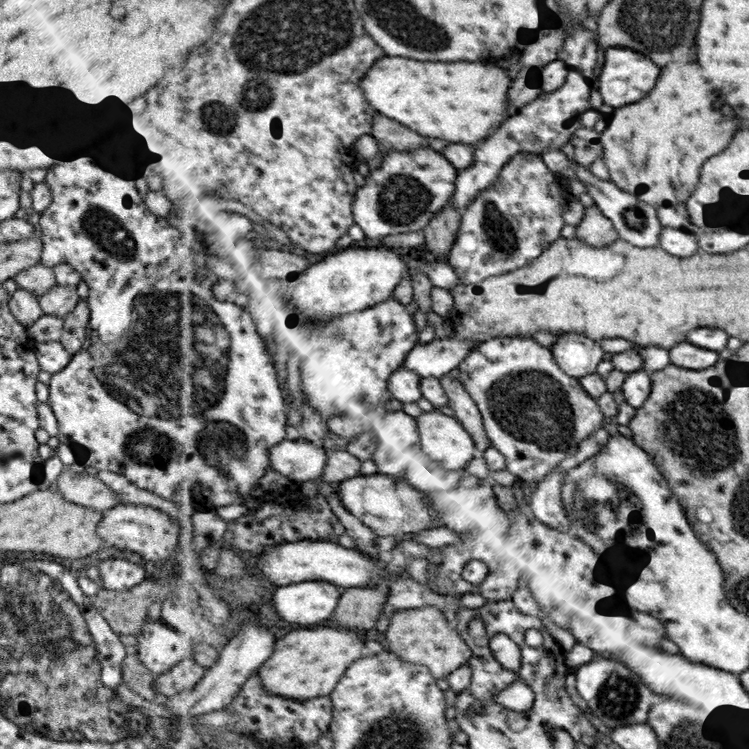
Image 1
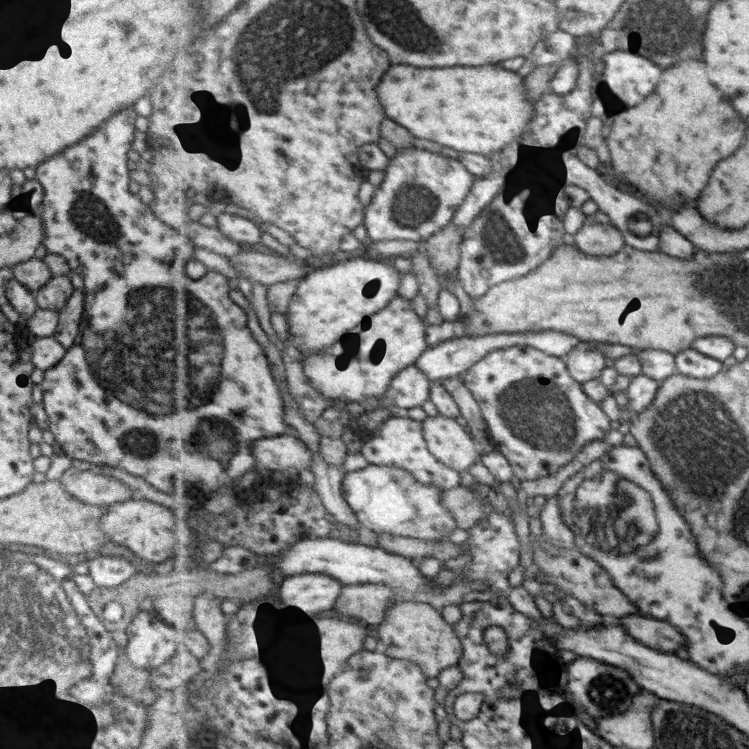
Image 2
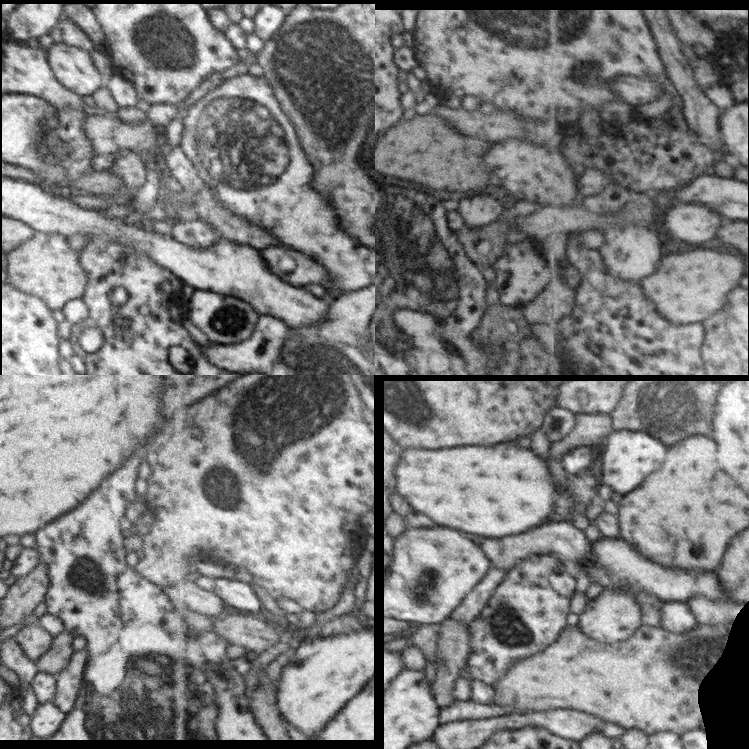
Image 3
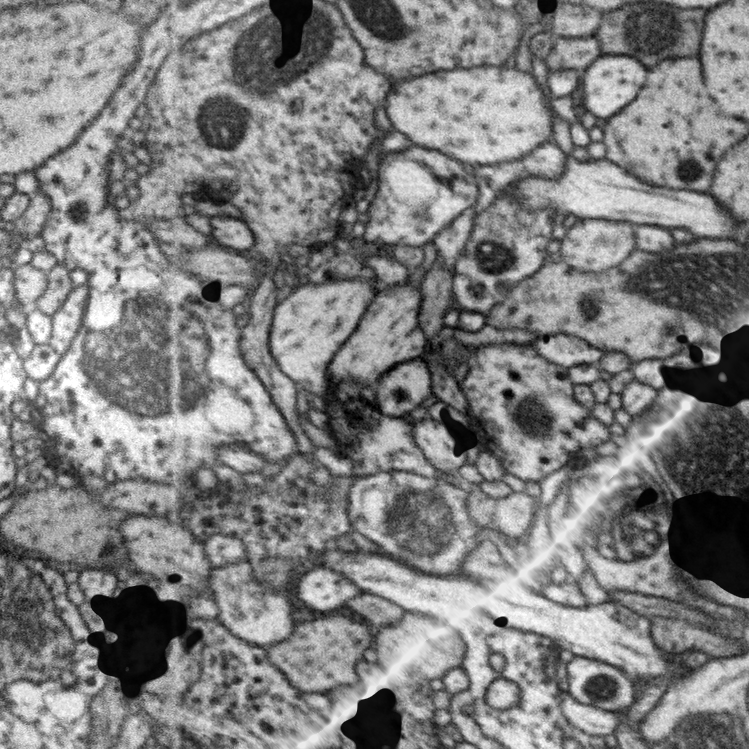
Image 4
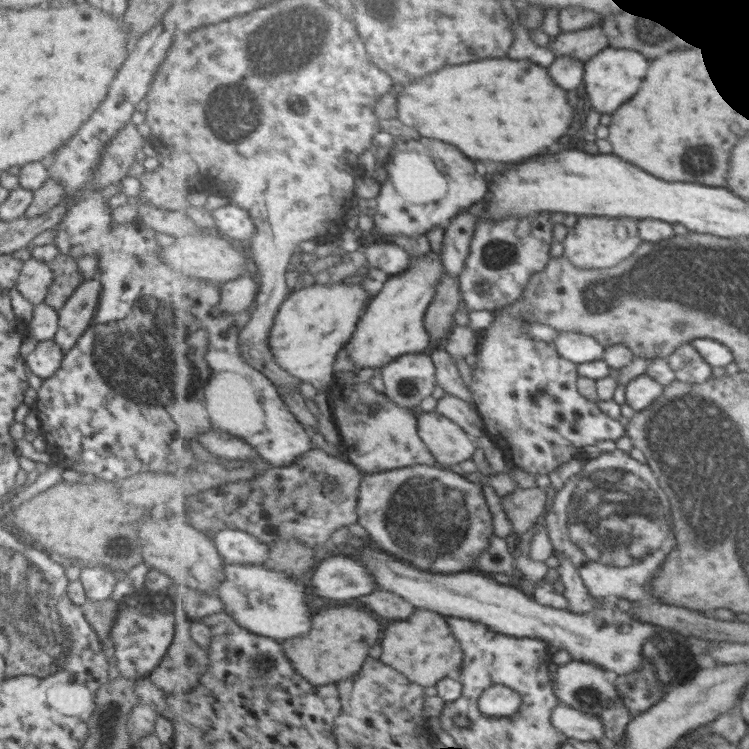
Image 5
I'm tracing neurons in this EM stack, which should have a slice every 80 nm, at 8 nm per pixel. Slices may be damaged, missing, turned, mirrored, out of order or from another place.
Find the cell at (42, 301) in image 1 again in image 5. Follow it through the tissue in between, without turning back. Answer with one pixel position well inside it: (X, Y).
(66, 276)

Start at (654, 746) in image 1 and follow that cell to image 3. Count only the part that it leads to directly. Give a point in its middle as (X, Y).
(260, 355)

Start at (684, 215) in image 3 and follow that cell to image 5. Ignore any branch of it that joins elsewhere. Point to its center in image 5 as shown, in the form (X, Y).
(339, 578)

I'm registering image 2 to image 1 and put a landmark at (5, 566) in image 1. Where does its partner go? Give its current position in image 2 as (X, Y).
(0, 560)

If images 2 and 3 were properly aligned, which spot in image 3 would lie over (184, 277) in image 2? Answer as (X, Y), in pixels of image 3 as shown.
(183, 642)

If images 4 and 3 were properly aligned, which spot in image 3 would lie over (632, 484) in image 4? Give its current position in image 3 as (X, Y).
(255, 120)

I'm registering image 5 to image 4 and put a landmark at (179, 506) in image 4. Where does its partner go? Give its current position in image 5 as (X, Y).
(185, 501)

